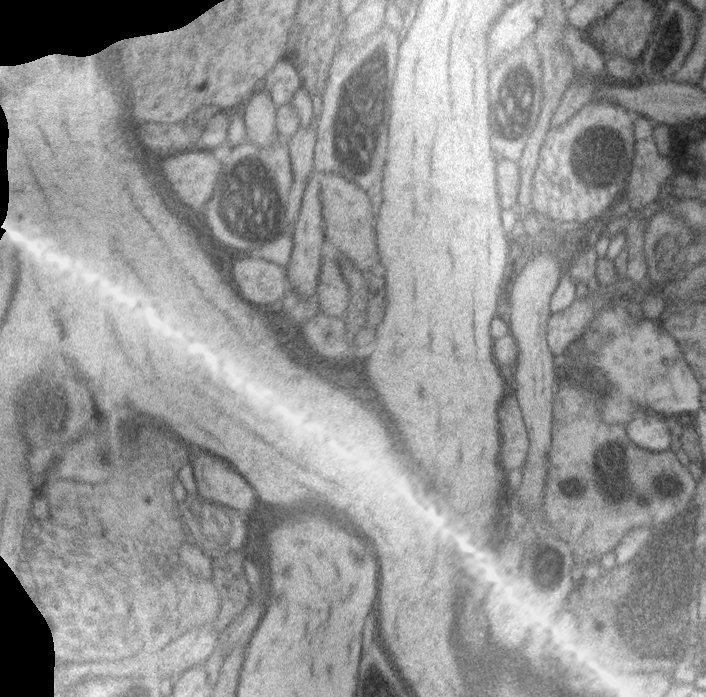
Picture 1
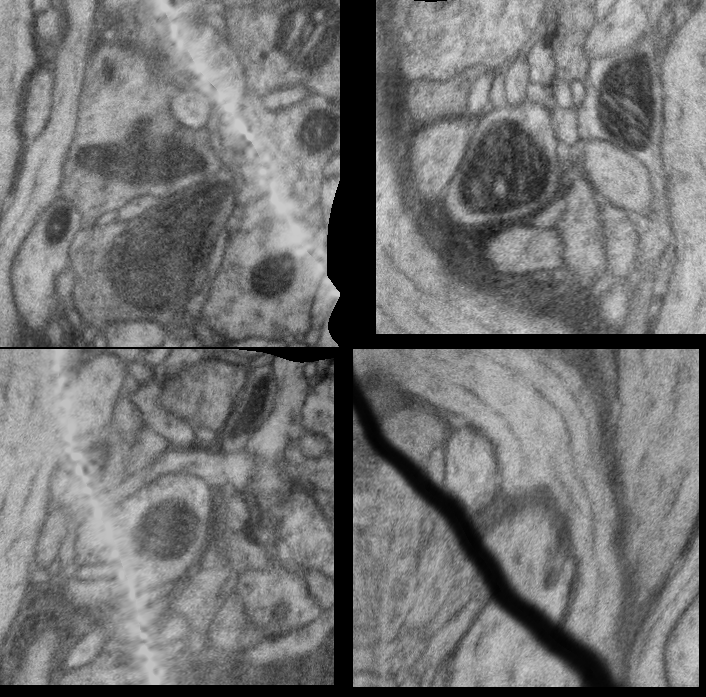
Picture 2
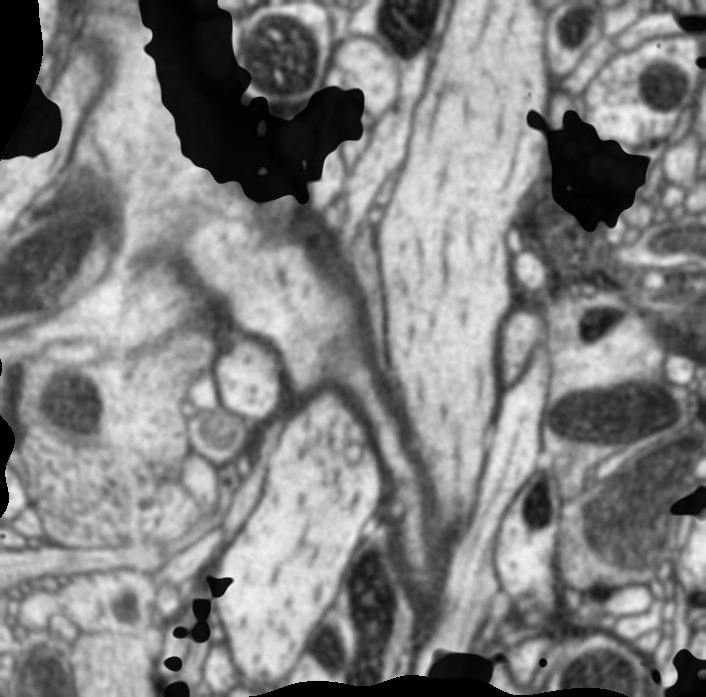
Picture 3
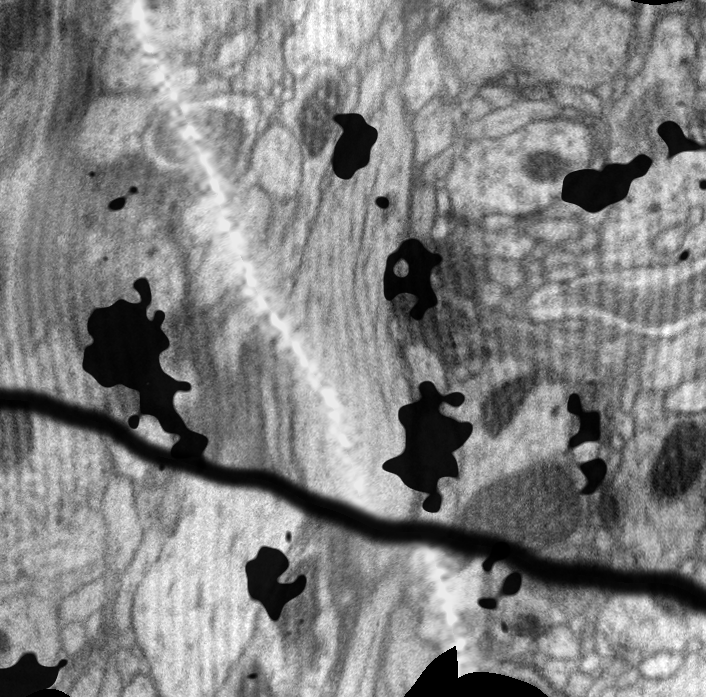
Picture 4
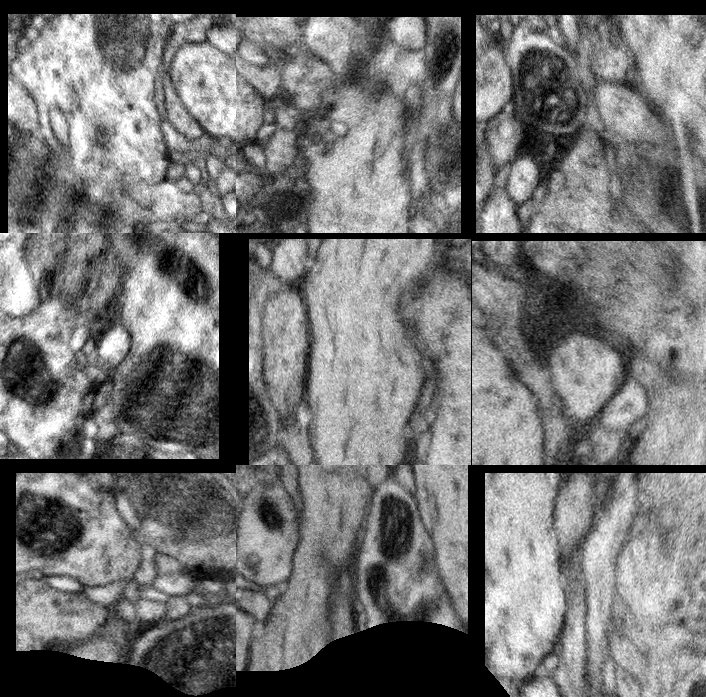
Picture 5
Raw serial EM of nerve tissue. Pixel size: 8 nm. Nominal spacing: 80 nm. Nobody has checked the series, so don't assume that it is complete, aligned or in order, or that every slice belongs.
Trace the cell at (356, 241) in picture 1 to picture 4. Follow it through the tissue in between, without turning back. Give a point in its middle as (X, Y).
(280, 167)

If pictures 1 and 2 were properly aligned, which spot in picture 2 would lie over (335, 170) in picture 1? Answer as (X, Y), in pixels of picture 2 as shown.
(604, 142)

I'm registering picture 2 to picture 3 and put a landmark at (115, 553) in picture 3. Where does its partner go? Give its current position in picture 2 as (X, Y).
(365, 656)

